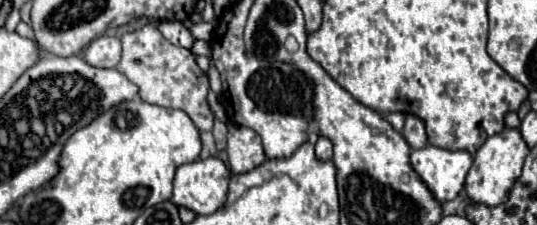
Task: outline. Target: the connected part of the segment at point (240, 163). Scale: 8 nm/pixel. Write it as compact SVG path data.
M229 124L227 156L233 174L245 174L261 166L261 162L265 162L265 154L263 154L259 134L245 126Z

